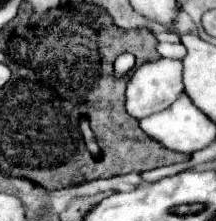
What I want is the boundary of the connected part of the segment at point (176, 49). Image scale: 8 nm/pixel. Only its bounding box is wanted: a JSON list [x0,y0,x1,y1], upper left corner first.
[157,43,187,59]

